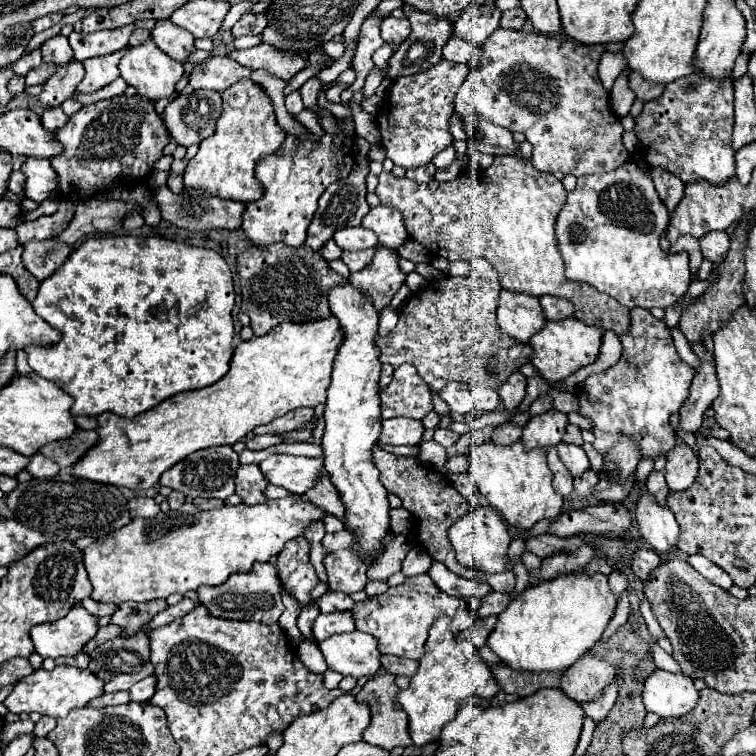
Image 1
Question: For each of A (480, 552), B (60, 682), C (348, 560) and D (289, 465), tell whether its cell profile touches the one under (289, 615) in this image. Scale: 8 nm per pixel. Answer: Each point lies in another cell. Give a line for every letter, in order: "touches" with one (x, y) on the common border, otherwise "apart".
A: apart
B: apart
C: apart
D: apart

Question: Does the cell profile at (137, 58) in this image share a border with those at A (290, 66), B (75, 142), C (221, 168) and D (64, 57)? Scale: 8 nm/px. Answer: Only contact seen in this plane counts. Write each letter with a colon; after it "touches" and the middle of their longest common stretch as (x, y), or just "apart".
A: apart
B: touches (144, 97)
C: apart
D: apart

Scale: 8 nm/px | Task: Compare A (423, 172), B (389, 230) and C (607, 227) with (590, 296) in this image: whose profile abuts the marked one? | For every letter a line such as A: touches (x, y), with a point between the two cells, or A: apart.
A: touches (418, 181)
B: touches (401, 213)
C: touches (564, 265)

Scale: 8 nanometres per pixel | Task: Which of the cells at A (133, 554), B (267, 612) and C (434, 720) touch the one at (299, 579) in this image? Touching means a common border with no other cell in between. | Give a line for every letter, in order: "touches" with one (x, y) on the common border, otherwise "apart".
A: touches (285, 544)
B: touches (278, 575)
C: apart

